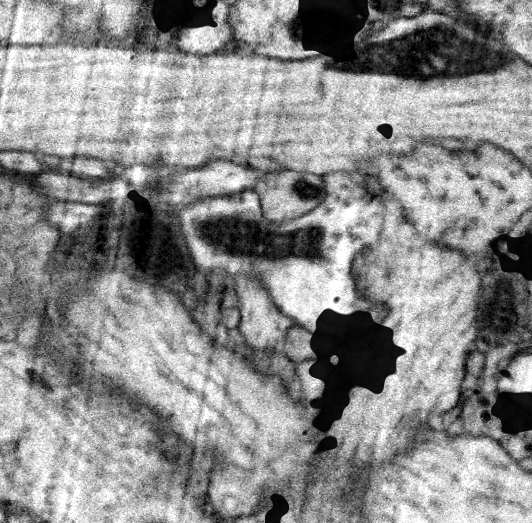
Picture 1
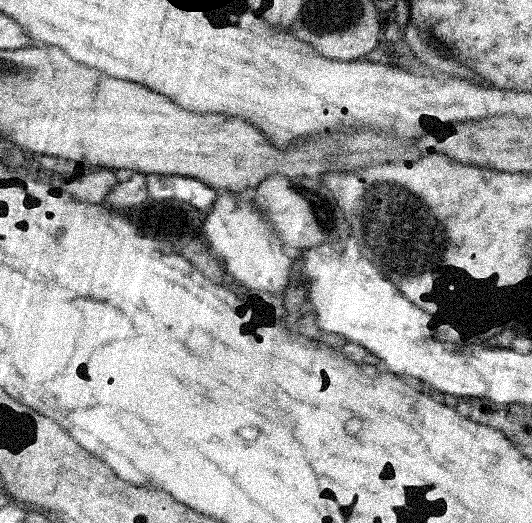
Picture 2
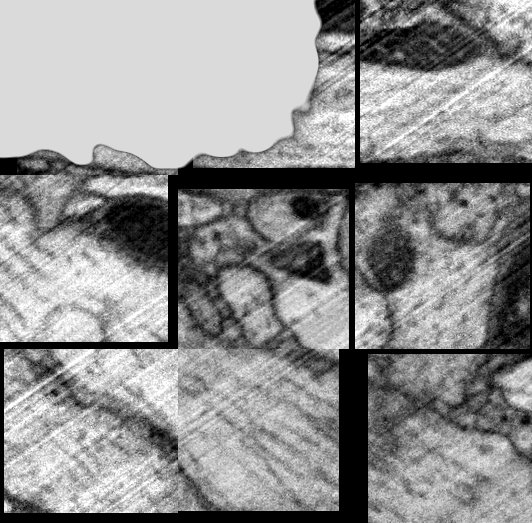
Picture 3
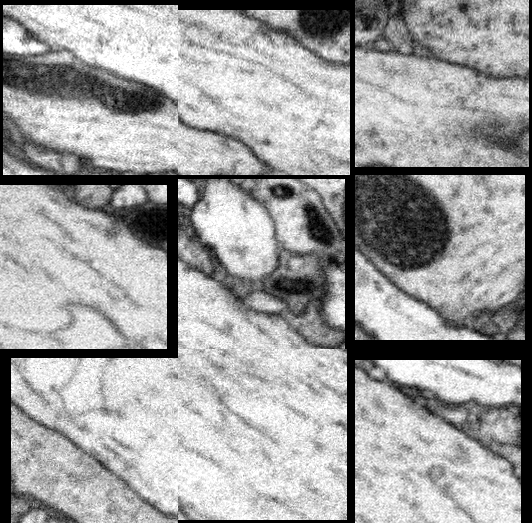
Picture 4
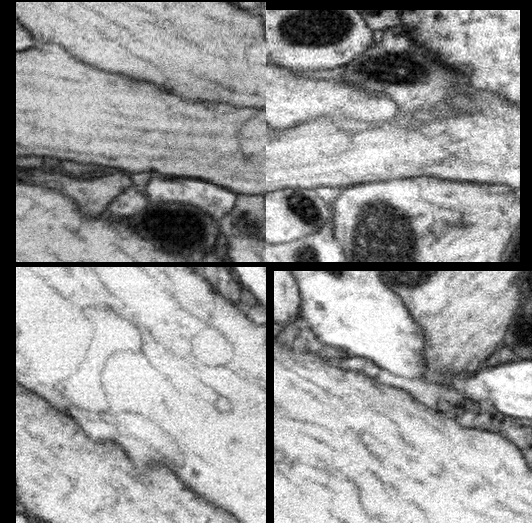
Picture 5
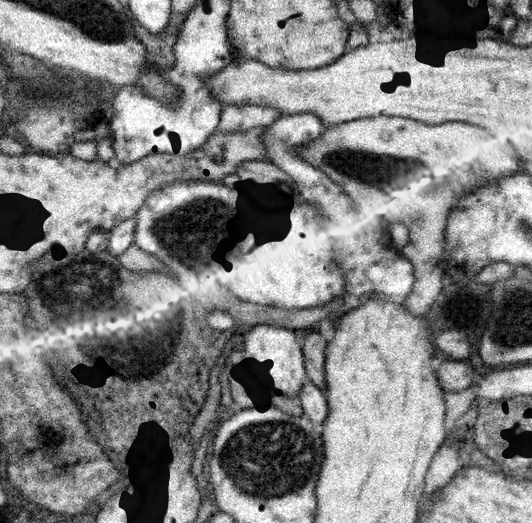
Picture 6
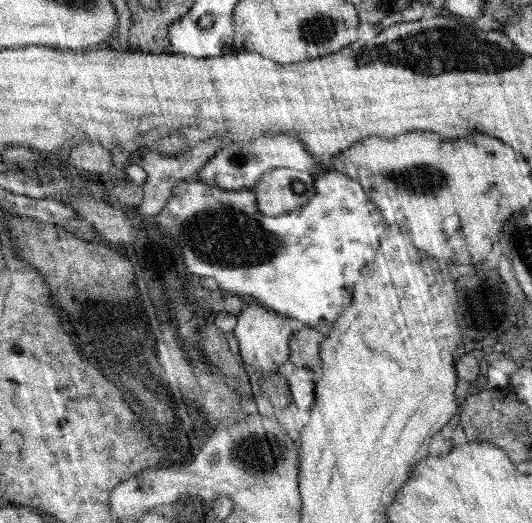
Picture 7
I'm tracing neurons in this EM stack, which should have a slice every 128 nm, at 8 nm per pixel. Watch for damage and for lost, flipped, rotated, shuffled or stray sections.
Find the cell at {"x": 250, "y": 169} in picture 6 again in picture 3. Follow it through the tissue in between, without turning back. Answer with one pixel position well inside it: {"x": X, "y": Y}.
{"x": 282, "y": 217}

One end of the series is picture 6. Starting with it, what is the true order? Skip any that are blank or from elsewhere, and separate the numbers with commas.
6, 7, 1, 3, 5, 2, 4

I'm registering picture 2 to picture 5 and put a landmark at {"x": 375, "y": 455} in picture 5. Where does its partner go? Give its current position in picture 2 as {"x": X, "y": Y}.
{"x": 367, "y": 446}

